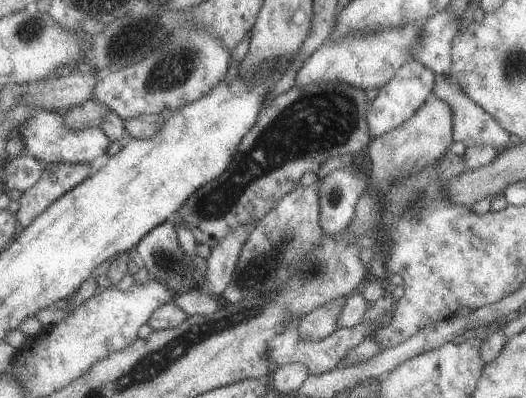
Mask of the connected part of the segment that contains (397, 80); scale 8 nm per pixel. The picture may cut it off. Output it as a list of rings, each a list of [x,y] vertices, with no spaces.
[[[409,59],[407,63],[403,63],[401,69],[395,71],[395,75],[379,89],[377,97],[369,103],[369,109],[367,109],[367,125],[369,125],[371,137],[381,137],[387,131],[397,129],[411,115],[415,115],[415,111],[433,93],[433,87],[435,87],[435,73],[431,69],[423,67],[421,63],[417,63],[413,59]]]

